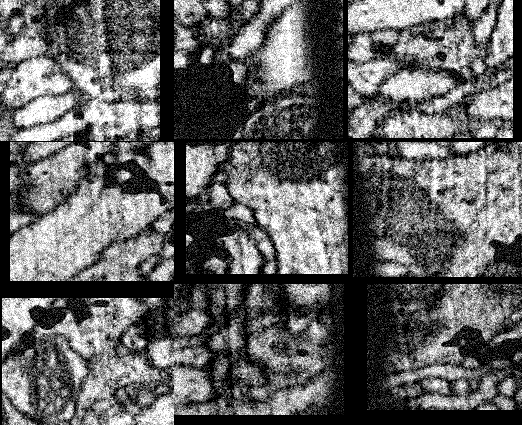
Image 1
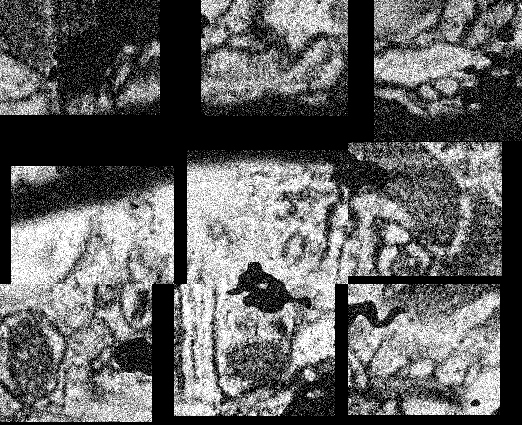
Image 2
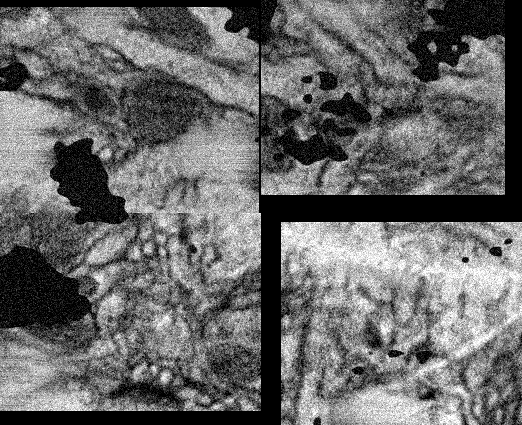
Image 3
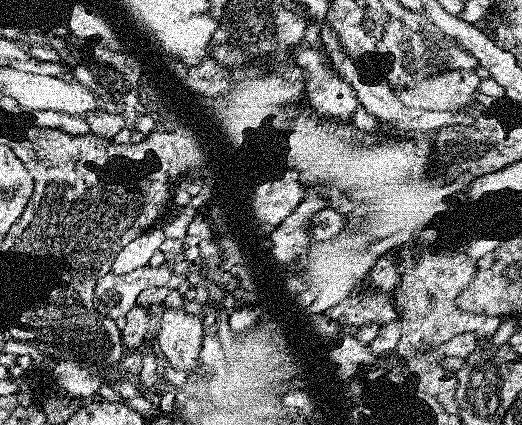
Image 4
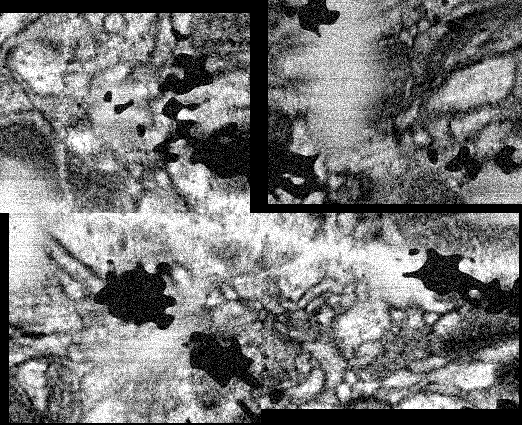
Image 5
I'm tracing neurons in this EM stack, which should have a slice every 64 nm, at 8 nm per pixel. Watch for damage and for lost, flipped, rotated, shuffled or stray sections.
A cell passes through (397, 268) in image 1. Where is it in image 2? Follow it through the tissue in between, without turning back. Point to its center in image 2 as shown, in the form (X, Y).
(397, 234)

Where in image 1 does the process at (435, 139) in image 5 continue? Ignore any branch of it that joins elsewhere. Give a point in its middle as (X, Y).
(427, 128)

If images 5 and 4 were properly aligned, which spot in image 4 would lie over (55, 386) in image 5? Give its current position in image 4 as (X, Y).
(490, 384)

